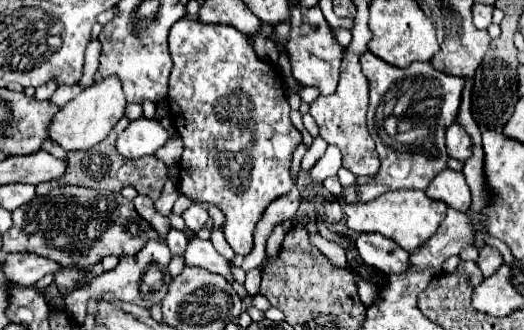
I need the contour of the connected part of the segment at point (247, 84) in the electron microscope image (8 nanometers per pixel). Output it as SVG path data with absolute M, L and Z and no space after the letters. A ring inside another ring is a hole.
M182 17L172 25L168 45L174 61L168 79L168 105L176 129L184 139L178 189L190 199L218 205L226 215L226 241L236 255L246 257L254 247L254 229L268 203L294 187L294 177L290 173L292 153L296 145L300 145L302 133L288 117L290 105L286 101L284 81L274 65L268 65L256 55L252 37L242 35L234 27L204 25Z

